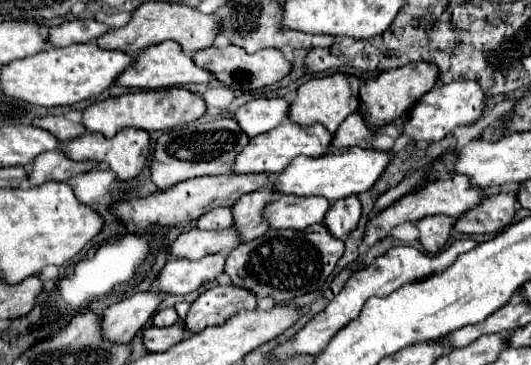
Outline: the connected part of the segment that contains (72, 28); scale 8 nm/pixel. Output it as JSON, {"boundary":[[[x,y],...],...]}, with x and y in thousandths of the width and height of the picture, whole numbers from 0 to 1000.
{"boundary":[[[136,55],[113,66],[109,77],[94,77],[90,110],[98,126],[132,126],[143,115],[177,115],[207,82],[211,77],[203,66],[181,55]]]}

